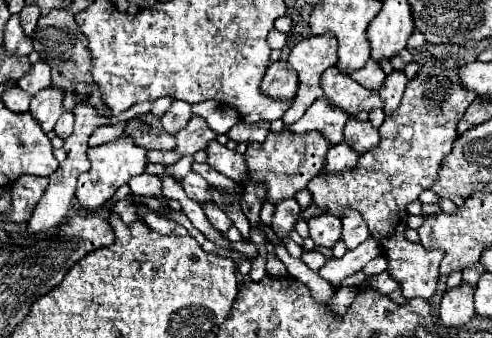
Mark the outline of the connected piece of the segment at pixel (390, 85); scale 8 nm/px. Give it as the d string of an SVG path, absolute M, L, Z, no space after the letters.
M393 70L389 76L385 76L385 82L379 90L379 96L385 102L385 108L383 108L385 114L391 114L397 110L401 96L405 92L405 84L407 84L407 78L405 78L403 70Z

